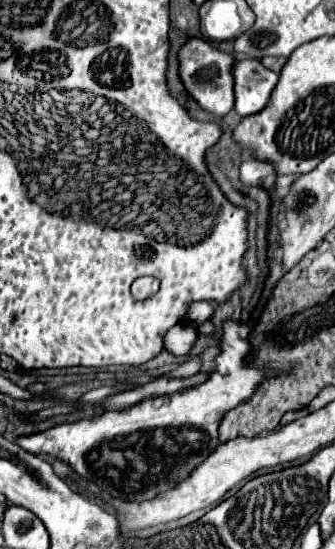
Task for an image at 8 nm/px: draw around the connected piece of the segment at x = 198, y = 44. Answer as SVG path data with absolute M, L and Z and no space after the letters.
M186 39L178 51L180 79L188 95L210 115L224 117L234 107L234 83L232 83L232 57L214 49L204 39Z

